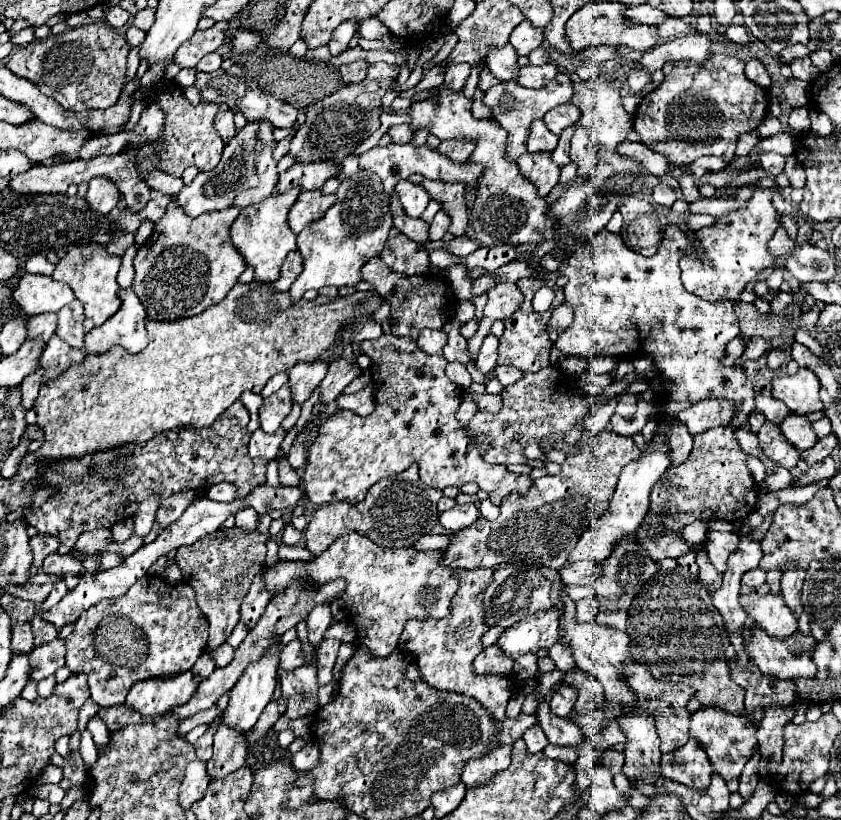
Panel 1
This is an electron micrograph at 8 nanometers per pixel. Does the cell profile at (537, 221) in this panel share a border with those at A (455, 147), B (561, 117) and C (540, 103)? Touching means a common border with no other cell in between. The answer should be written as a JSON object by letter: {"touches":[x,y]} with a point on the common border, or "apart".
{"A":{"touches":[465,139]},"B":"apart","C":{"touches":[506,139]}}

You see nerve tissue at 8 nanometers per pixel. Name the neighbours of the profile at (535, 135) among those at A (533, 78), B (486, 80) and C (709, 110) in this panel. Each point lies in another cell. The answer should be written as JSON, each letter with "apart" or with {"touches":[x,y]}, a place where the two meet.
{"A":"apart","B":"apart","C":"apart"}

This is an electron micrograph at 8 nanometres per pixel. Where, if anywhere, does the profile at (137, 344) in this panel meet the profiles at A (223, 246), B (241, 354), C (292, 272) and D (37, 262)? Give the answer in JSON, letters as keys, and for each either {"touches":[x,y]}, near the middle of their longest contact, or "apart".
{"A":{"touches":[140,302]},"B":{"touches":[124,347]},"C":"apart","D":"apart"}

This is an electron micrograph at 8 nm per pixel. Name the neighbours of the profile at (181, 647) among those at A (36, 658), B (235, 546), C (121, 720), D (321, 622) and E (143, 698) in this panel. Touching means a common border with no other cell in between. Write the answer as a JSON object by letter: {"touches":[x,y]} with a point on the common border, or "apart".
{"A":{"touches":[65,652]},"B":{"touches":[200,610]},"C":{"touches":[113,705]},"D":"apart","E":{"touches":[154,677]}}

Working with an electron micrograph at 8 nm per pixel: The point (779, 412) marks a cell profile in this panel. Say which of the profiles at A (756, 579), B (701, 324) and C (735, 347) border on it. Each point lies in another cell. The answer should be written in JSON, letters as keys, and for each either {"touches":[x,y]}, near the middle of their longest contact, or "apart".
{"A":"apart","B":{"touches":[754,401]},"C":"apart"}

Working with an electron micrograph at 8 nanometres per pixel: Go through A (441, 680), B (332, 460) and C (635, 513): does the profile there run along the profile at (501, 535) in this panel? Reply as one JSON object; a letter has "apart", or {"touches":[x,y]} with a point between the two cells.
{"A":{"touches":[474,568]},"B":{"touches":[516,491]},"C":{"touches":[608,504]}}

